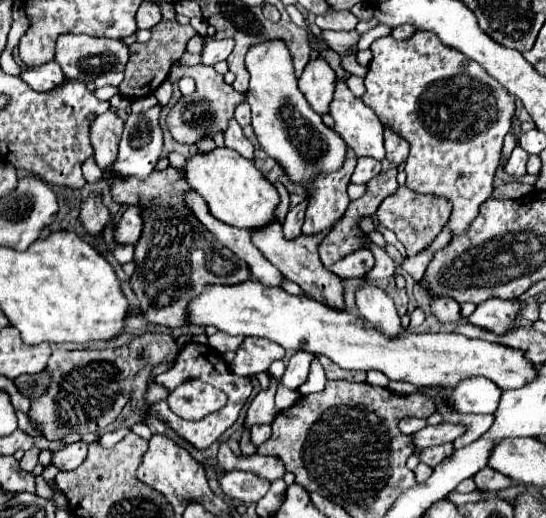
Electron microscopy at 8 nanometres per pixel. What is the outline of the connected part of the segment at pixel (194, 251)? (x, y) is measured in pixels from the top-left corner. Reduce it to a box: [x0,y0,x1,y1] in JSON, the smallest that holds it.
[110,167,252,327]

